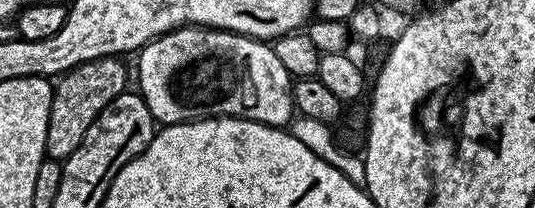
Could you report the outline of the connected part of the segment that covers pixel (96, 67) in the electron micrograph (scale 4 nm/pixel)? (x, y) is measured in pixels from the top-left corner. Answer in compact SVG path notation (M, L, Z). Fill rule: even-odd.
M117 56L97 58L84 64L78 64L76 68L71 68L62 73L54 81L53 102L49 106L49 130L43 135L43 146L50 159L60 162L69 159L73 150L77 150L77 146L81 146L85 134L89 131L89 126L93 126L93 122L101 114L101 110L105 110L105 106L109 106L109 102L113 102L113 98L117 98L122 92L128 91L127 68L122 64L123 62Z

